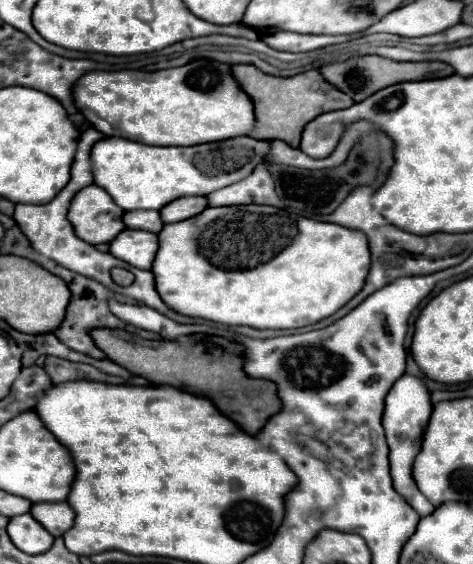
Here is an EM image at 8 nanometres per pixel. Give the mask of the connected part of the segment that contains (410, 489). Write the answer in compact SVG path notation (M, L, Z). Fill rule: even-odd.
M400 376L400 380L396 380L396 384L390 388L388 396L386 396L386 408L382 414L382 426L386 432L386 442L390 448L390 476L392 476L392 484L394 490L408 500L408 504L418 512L420 518L430 516L434 506L422 496L422 492L418 492L416 482L412 478L412 462L416 458L416 454L420 452L420 444L422 444L422 434L424 434L424 424L428 424L432 414L432 404L430 404L430 394L426 390L426 386L422 384L422 380L414 378L414 376Z

